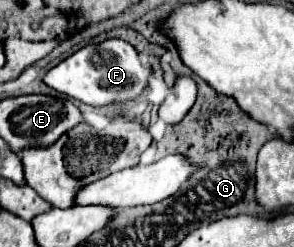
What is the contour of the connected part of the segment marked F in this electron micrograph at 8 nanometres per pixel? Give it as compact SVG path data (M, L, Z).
M107 39L103 43L87 45L87 47L79 49L77 53L73 53L71 57L67 57L59 65L55 65L43 77L43 81L49 87L53 87L77 101L83 101L93 107L103 107L103 105L111 105L111 103L125 103L125 101L137 99L147 89L151 75L153 75L153 69L145 67L141 63L139 53L135 51L135 47L131 43L127 43L123 39Z

